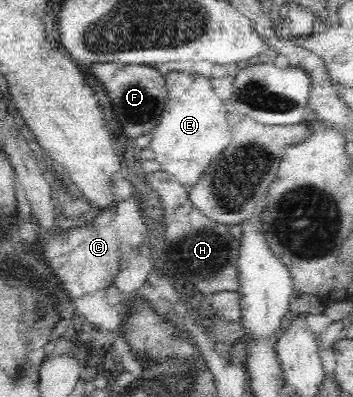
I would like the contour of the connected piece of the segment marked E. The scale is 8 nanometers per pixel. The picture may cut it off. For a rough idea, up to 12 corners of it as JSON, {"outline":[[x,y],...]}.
{"outline":[[170,72],[150,146],[196,186],[232,142],[231,110],[204,75]]}

